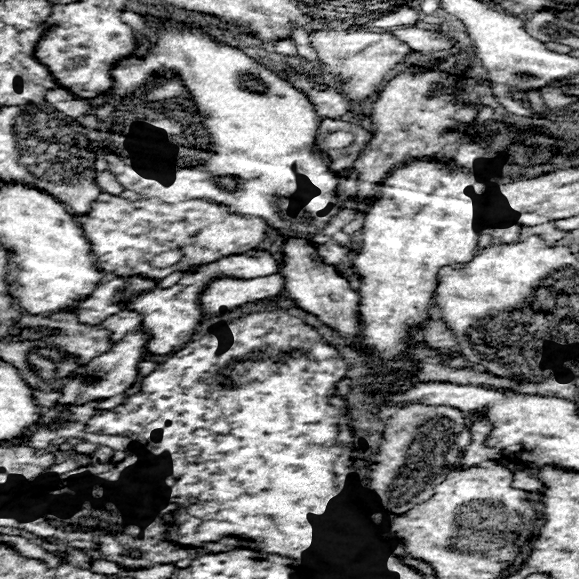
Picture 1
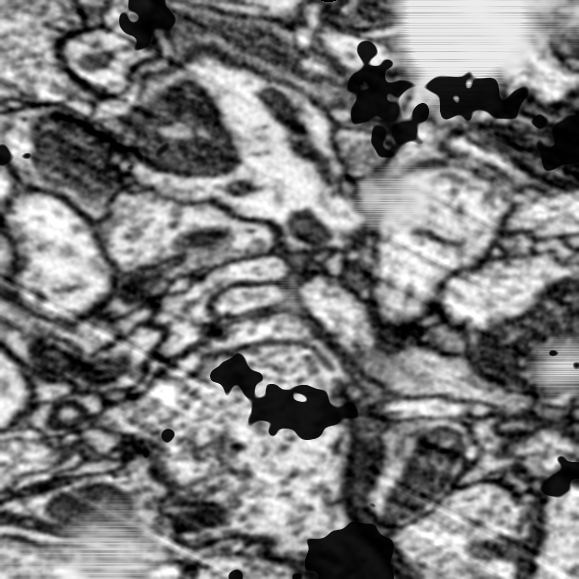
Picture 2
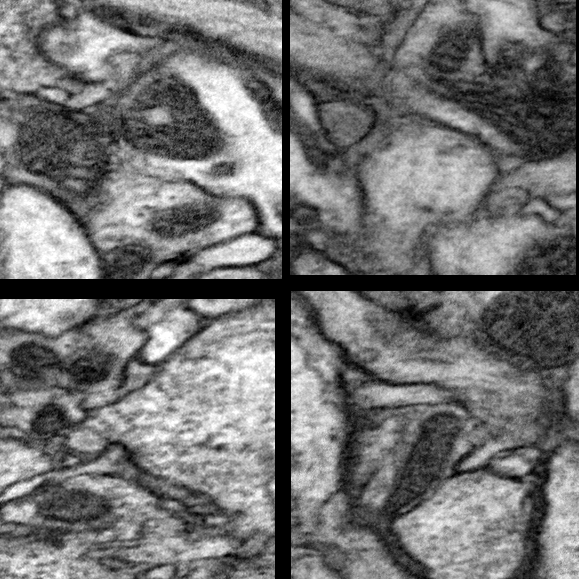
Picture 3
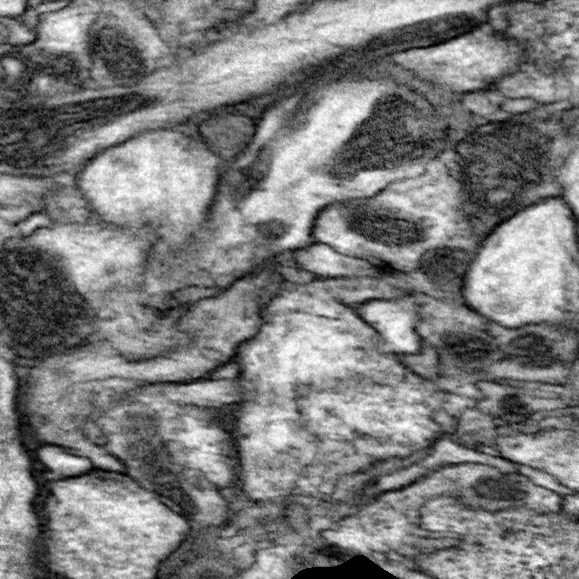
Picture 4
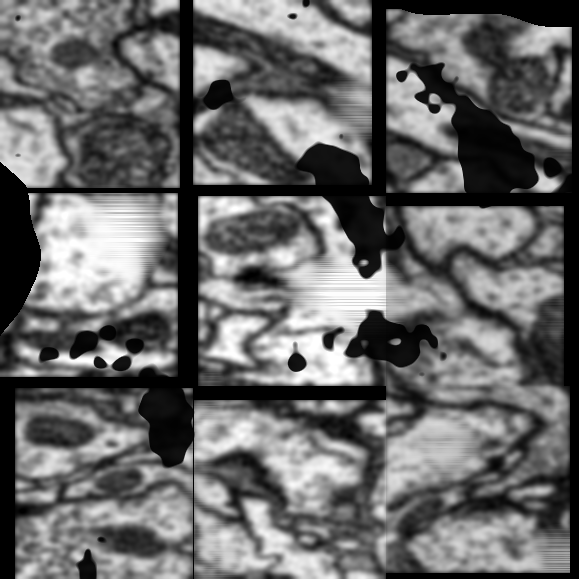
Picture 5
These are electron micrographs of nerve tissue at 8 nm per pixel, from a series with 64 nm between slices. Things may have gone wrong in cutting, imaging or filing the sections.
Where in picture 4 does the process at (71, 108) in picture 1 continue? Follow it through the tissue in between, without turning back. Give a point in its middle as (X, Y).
(515, 106)

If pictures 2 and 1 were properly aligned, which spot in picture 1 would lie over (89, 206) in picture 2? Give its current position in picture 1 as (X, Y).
(78, 205)

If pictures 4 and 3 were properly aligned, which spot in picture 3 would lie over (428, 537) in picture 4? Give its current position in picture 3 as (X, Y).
(135, 546)

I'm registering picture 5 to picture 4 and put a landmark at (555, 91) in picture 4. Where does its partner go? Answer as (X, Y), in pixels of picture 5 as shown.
(73, 79)

